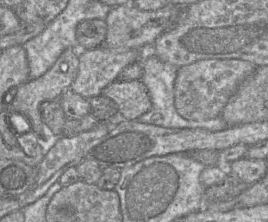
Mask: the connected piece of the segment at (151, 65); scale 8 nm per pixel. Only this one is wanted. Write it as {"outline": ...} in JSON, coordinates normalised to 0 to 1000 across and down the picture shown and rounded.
{"outline":[[[563,234],[519,275],[537,311],[526,356],[563,441],[563,491],[511,541],[537,559],[571,559],[623,577],[757,577],[825,590],[851,572],[825,527],[701,541],[668,518],[653,486],[649,383],[668,302],[601,275]]]}

